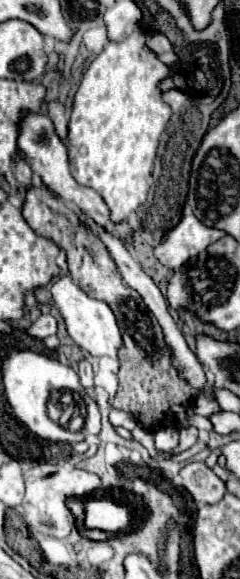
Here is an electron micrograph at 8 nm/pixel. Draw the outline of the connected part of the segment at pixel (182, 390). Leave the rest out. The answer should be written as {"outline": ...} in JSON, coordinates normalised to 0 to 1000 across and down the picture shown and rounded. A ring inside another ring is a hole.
{"outline":[[[150,321],[108,325],[92,373],[167,408],[225,415],[275,435],[283,463],[308,491],[333,494],[367,511],[400,518],[433,518],[483,542],[517,598],[492,608],[500,670],[483,677],[483,687],[467,691],[467,701],[517,712],[542,712],[575,729],[617,736],[633,732],[633,718],[692,725],[717,698],[800,698],[817,687],[817,677],[708,632],[708,601],[683,591],[658,553],[633,546],[633,539],[617,539],[575,504],[533,497],[500,484],[500,470],[483,456],[467,456],[467,442],[450,442],[450,432],[433,428],[433,421],[400,415],[400,401],[367,401],[367,394],[333,387],[333,373],[317,373],[317,366],[283,359],[200,325],[150,325]]]}

